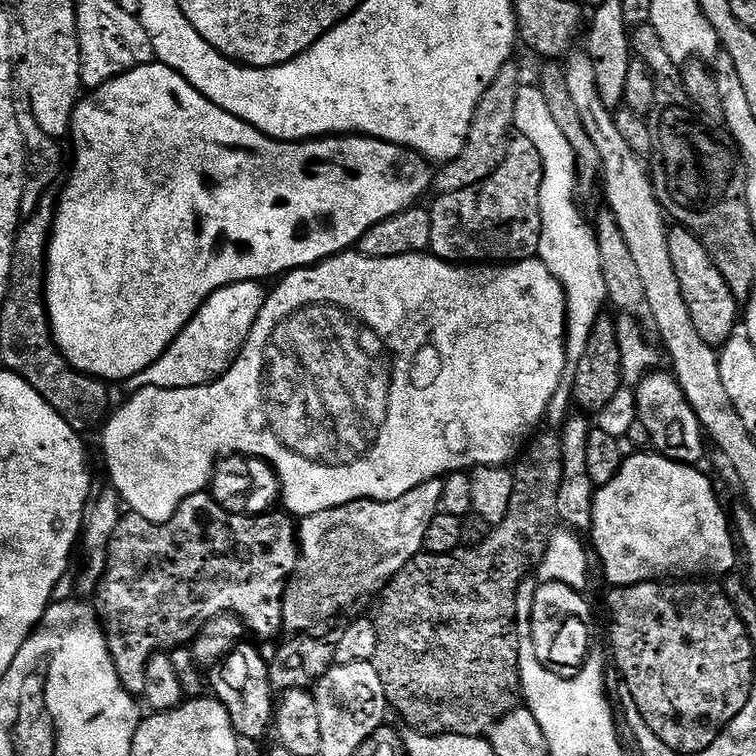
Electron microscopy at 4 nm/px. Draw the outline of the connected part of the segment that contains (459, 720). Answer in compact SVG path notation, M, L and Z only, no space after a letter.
M541 431L520 453L514 464L512 481L514 490L510 494L510 510L501 524L495 525L492 532L481 544L473 548L461 546L455 552L446 554L421 554L416 556L398 574L388 581L383 589L380 600L380 613L374 616L376 633L378 634L378 650L374 657L374 663L378 670L378 678L382 678L384 693L388 699L388 707L393 713L397 712L408 723L409 729L433 736L475 736L483 737L506 714L513 712L522 700L520 687L520 637L516 633L516 595L525 583L524 575L528 572L528 563L538 562L543 558L548 545L548 539L552 537L558 521L558 486L562 480L562 450L560 449L560 437L555 431Z

